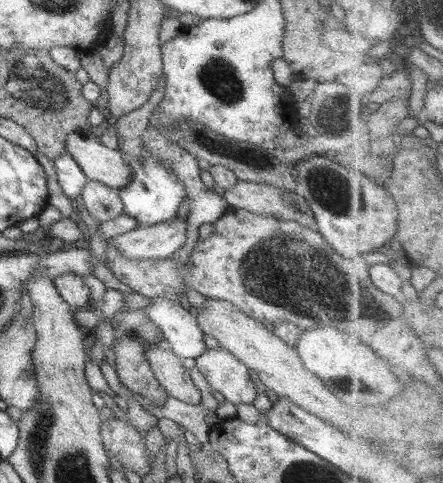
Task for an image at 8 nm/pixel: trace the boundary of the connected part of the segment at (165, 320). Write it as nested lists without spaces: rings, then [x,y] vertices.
[[[162,297],[150,300],[152,303],[144,307],[146,315],[160,328],[165,344],[176,356],[196,360],[209,351],[196,315],[182,308],[178,301]]]

